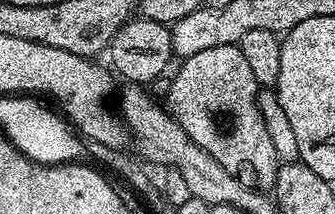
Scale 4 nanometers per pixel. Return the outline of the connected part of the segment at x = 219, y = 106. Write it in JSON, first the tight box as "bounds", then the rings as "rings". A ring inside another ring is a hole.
{"bounds":[164,45,280,191],"rings":[[[225,45],[224,47],[208,47],[208,51],[200,51],[200,55],[192,55],[181,62],[178,74],[170,81],[170,90],[166,93],[164,108],[171,117],[184,127],[188,139],[196,143],[228,175],[232,175],[238,182],[248,189],[260,189],[270,191],[274,188],[274,180],[278,174],[280,164],[276,155],[276,147],[272,147],[272,139],[268,136],[268,127],[264,127],[264,119],[258,110],[259,86],[248,68],[248,62],[244,60],[244,51],[240,51],[237,45]]]}

